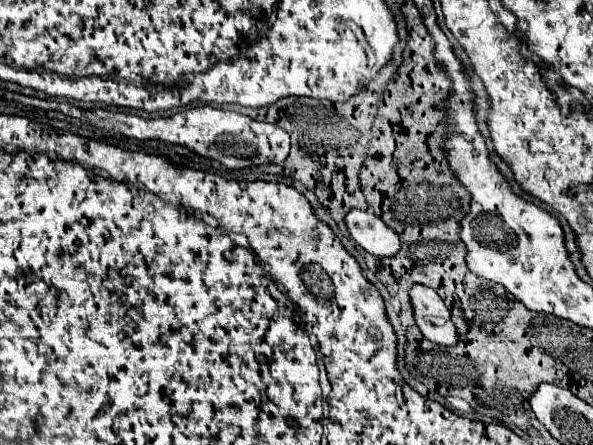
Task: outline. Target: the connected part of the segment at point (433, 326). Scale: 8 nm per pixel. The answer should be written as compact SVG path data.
M412 284L408 296L422 336L444 346L456 344L456 328L450 320L450 310L442 304L442 298L424 284Z

